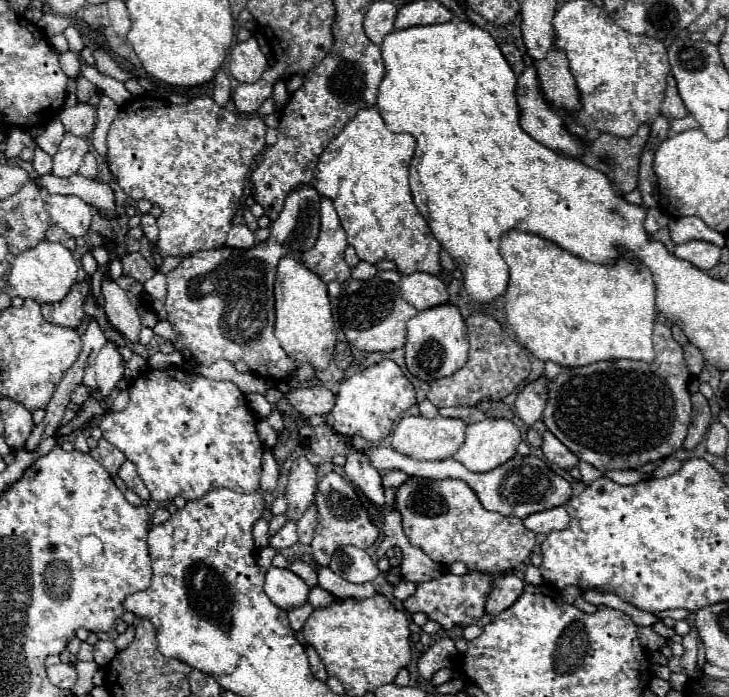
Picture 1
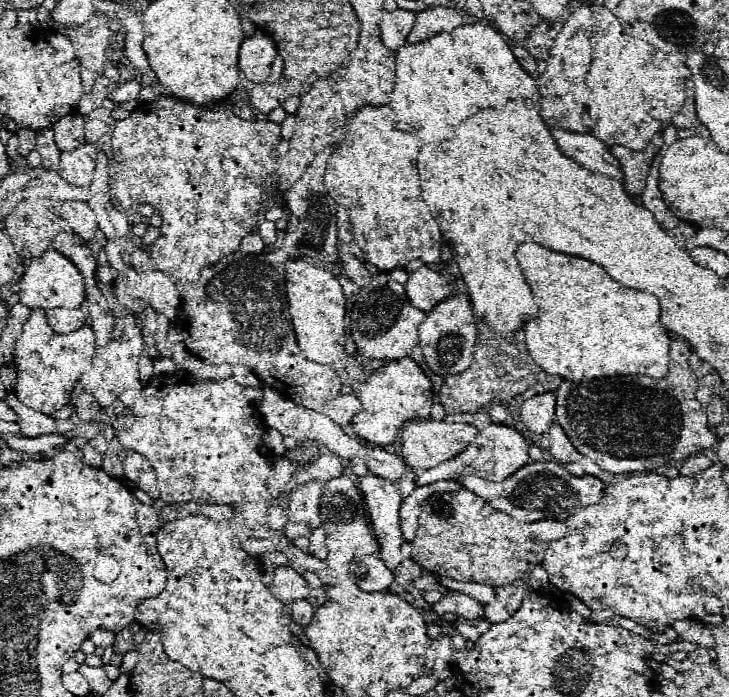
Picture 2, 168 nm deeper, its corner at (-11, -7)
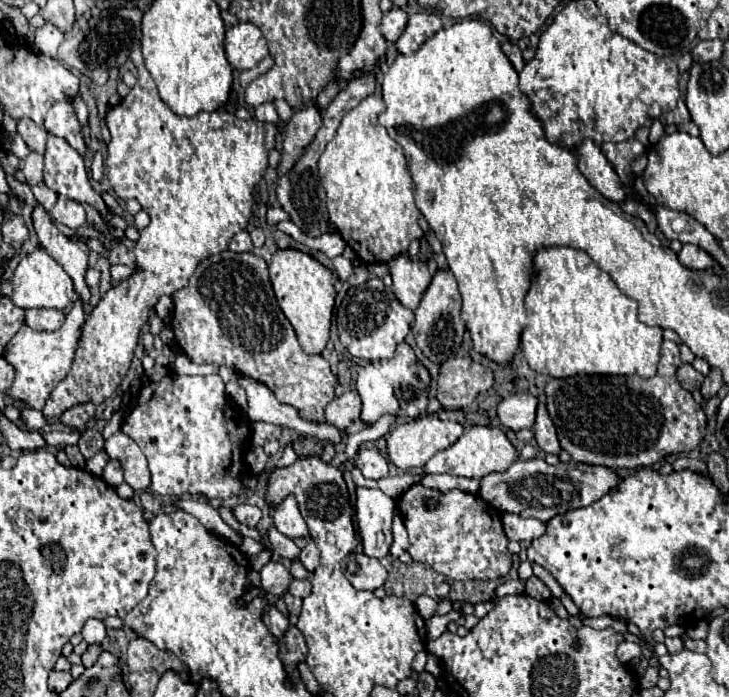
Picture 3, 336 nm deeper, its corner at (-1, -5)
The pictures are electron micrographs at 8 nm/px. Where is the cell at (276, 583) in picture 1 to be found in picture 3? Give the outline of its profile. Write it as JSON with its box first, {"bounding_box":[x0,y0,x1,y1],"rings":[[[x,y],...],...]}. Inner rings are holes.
{"bounding_box":[260,560,292,598],"rings":[[[270,560],[260,570],[260,576],[262,576],[262,590],[268,592],[268,594],[274,594],[278,598],[288,592],[290,582],[292,582],[290,572],[284,568],[284,564],[280,564],[276,560]]]}

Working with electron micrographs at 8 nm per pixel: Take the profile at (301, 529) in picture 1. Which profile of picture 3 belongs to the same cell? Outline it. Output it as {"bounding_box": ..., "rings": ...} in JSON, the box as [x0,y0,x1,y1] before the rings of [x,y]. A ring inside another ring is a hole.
{"bounding_box":[300,538,320,572],"rings":[[[308,538],[308,544],[302,548],[300,562],[304,564],[304,568],[306,568],[308,572],[316,570],[318,562],[320,562],[320,550],[318,550],[318,546],[314,544],[314,540],[312,540],[312,538]]]}

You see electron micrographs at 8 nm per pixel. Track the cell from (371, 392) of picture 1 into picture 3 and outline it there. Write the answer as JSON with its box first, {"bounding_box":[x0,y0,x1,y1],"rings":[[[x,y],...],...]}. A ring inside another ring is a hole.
{"bounding_box":[356,342,430,424],"rings":[[[402,342],[392,360],[368,362],[358,370],[356,390],[362,398],[360,420],[366,424],[374,424],[384,414],[410,416],[410,418],[424,414],[428,404],[428,384],[430,384],[428,370],[422,366],[422,362],[416,360],[414,350],[406,342]]]}

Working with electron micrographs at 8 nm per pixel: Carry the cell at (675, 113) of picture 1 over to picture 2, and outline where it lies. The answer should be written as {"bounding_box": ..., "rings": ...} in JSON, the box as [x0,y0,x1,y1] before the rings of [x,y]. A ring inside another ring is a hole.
{"bounding_box":[674,80,698,128],"rings":[[[686,80],[686,102],[684,106],[680,108],[680,112],[674,116],[674,122],[678,128],[692,128],[692,126],[698,126],[698,116],[696,116],[696,110],[694,110],[694,98],[692,98],[692,84],[690,80]]]}

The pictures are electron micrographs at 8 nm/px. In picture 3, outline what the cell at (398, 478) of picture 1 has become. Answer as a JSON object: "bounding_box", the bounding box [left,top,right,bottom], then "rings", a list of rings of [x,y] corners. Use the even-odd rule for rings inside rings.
{"bounding_box":[422,426,518,480],"rings":[[[472,426],[468,428],[450,448],[438,452],[432,456],[422,470],[426,474],[454,474],[454,476],[464,476],[464,478],[476,478],[480,480],[482,476],[490,472],[504,472],[514,460],[518,458],[514,446],[506,438],[506,434],[500,428],[490,428],[490,426]]]}

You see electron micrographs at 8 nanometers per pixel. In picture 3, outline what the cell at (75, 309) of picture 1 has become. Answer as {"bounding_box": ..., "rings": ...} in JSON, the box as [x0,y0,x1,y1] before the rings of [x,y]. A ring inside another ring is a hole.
{"bounding_box":[26,308,66,332],"rings":[[[52,308],[26,310],[26,324],[34,330],[54,332],[62,326],[62,320],[66,320],[66,314],[62,310],[52,310]]]}

